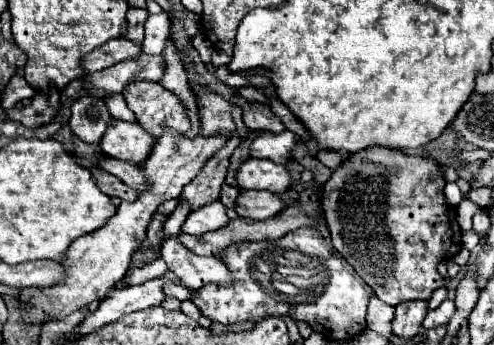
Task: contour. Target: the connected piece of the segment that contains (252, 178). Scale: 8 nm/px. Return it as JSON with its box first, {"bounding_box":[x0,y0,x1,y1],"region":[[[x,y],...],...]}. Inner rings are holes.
{"bounding_box":[236,158,292,194],"region":[[[248,158],[236,170],[236,182],[240,188],[248,190],[268,190],[274,194],[282,194],[290,188],[292,180],[282,164],[274,164],[270,160]]]}

